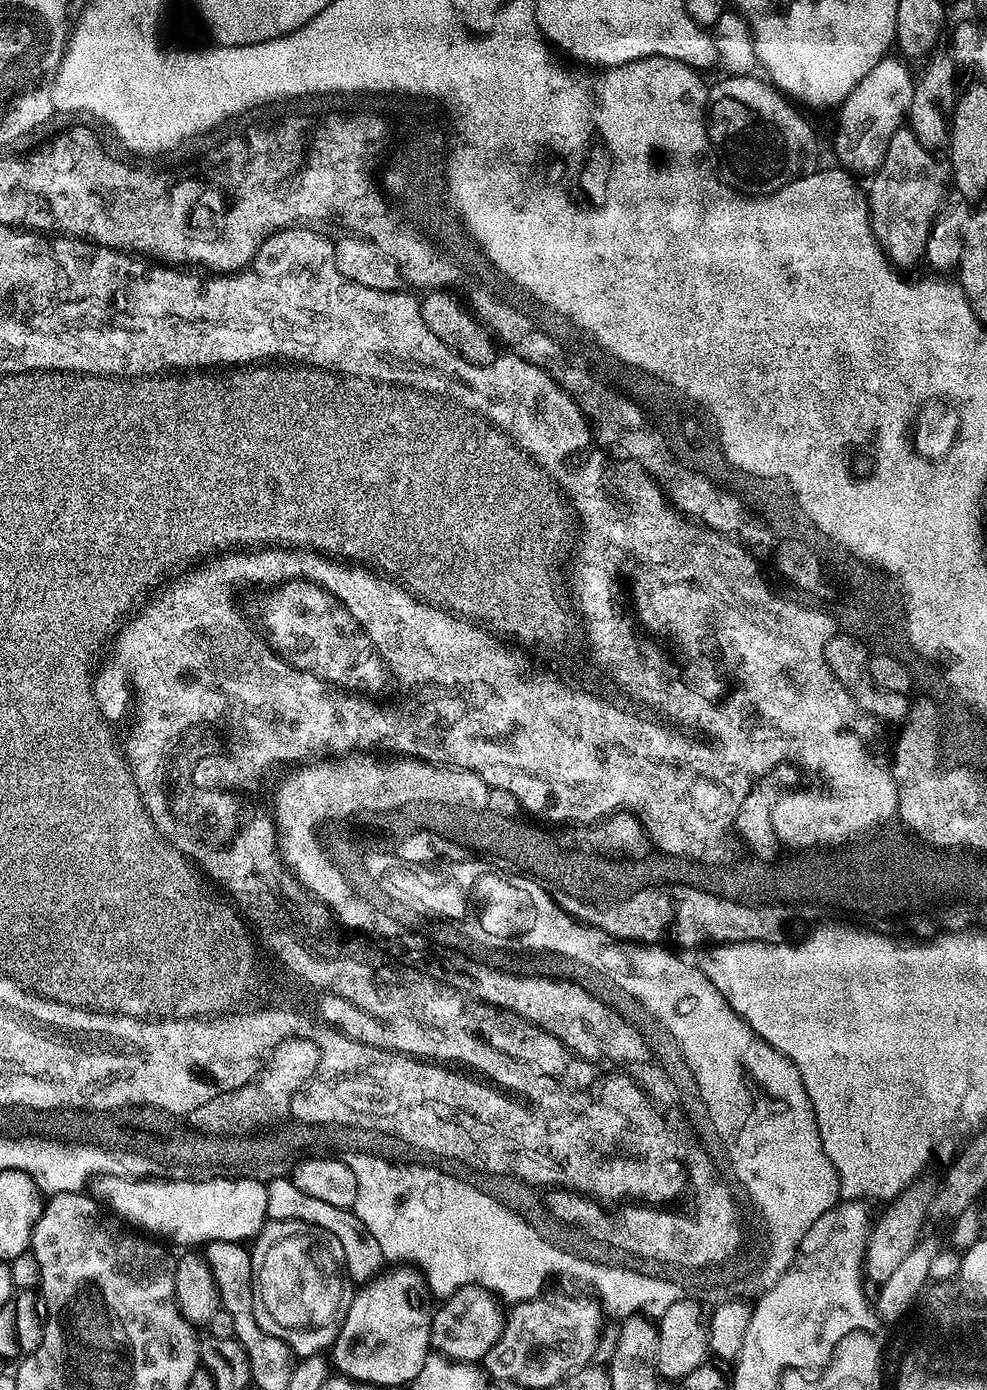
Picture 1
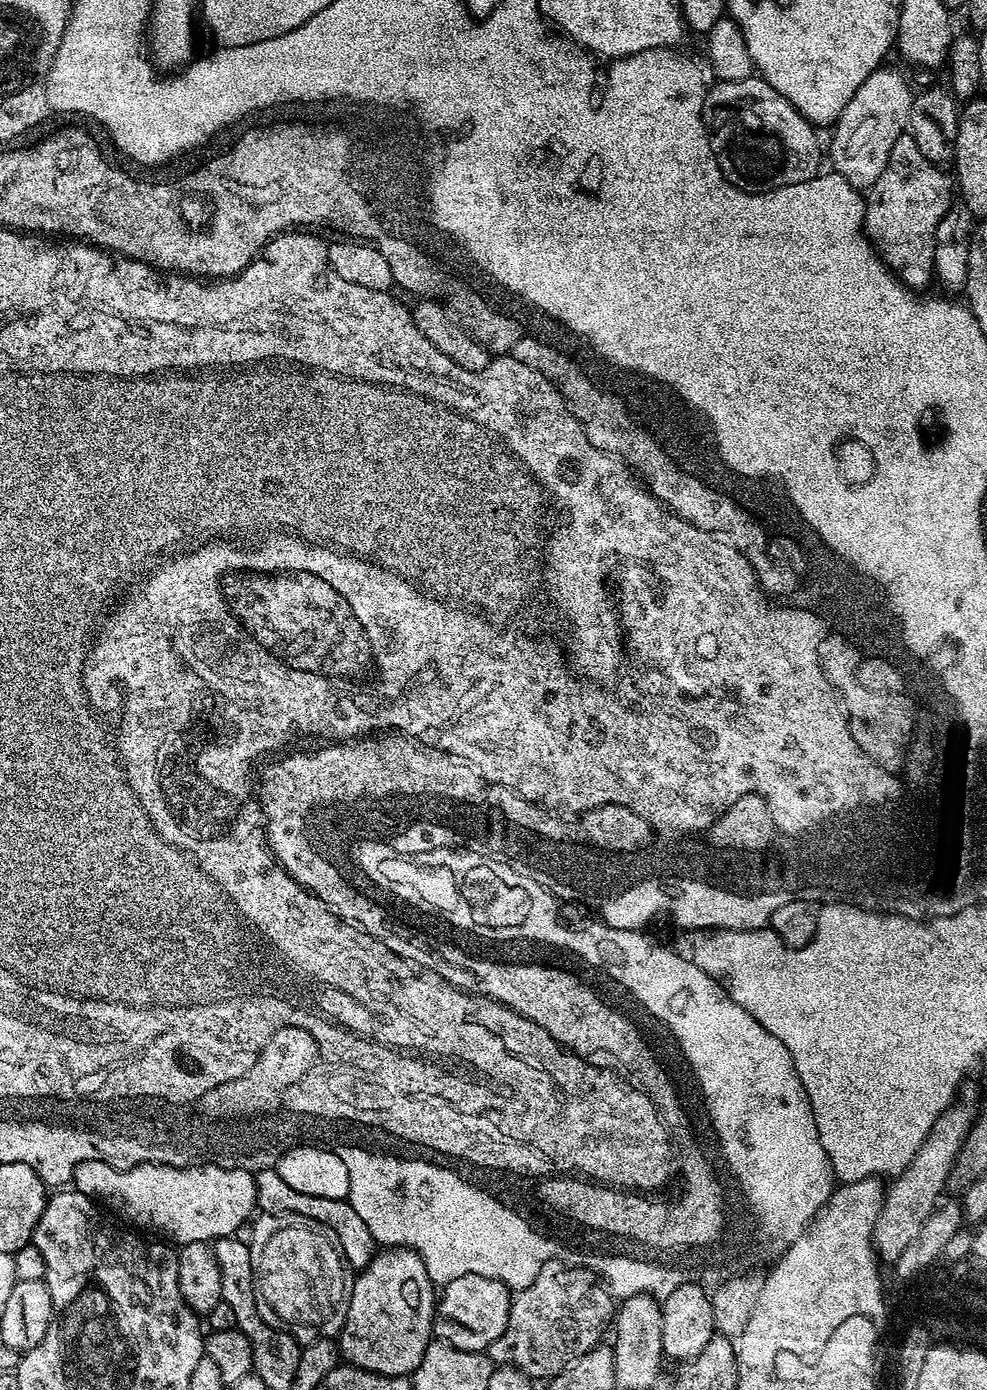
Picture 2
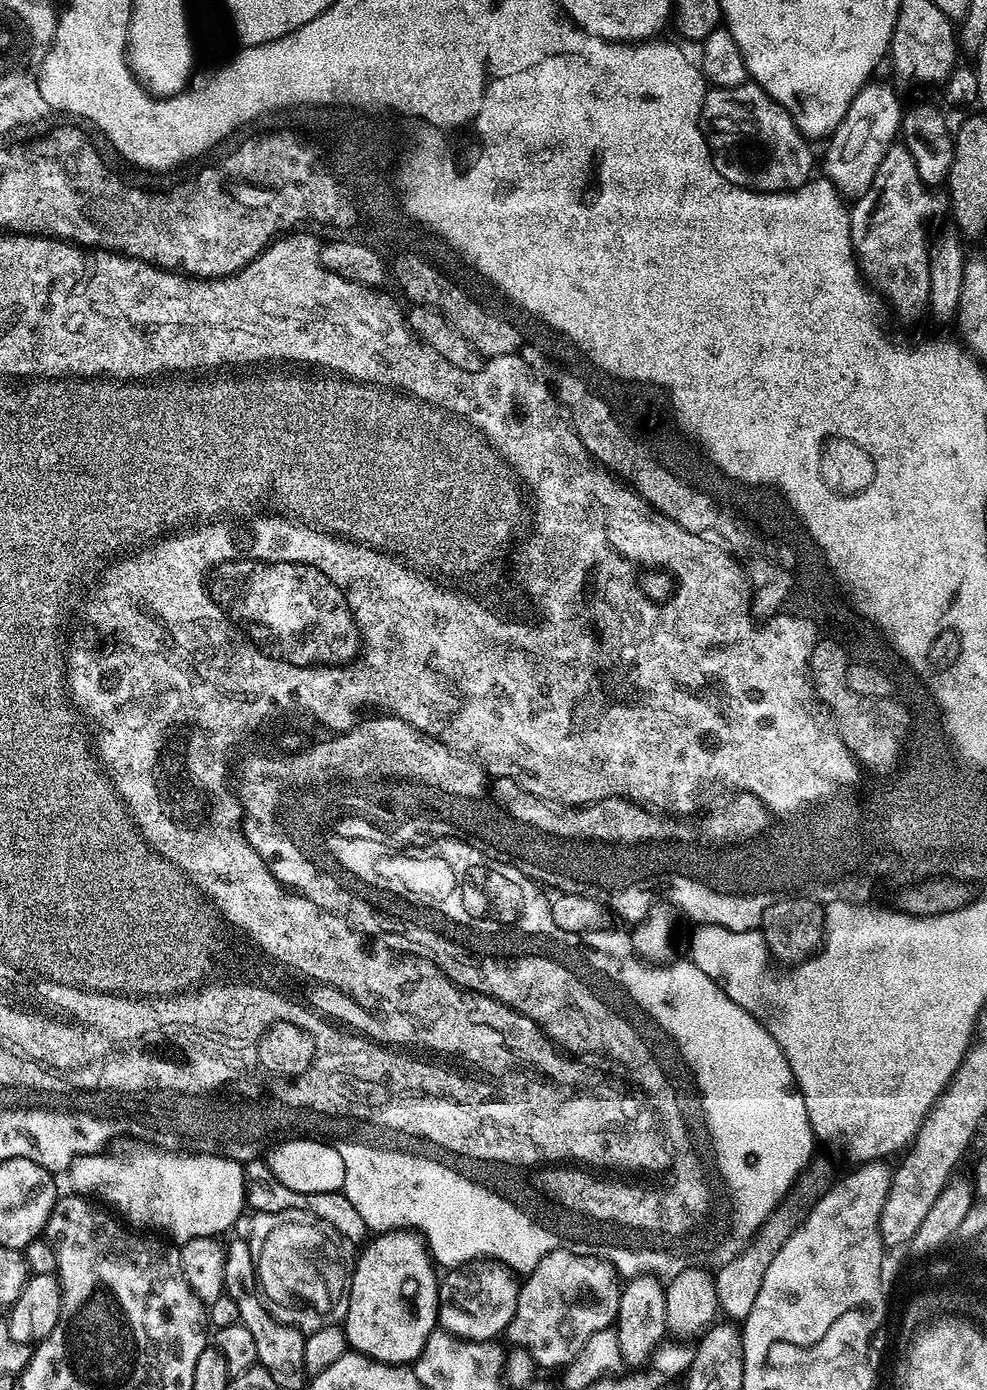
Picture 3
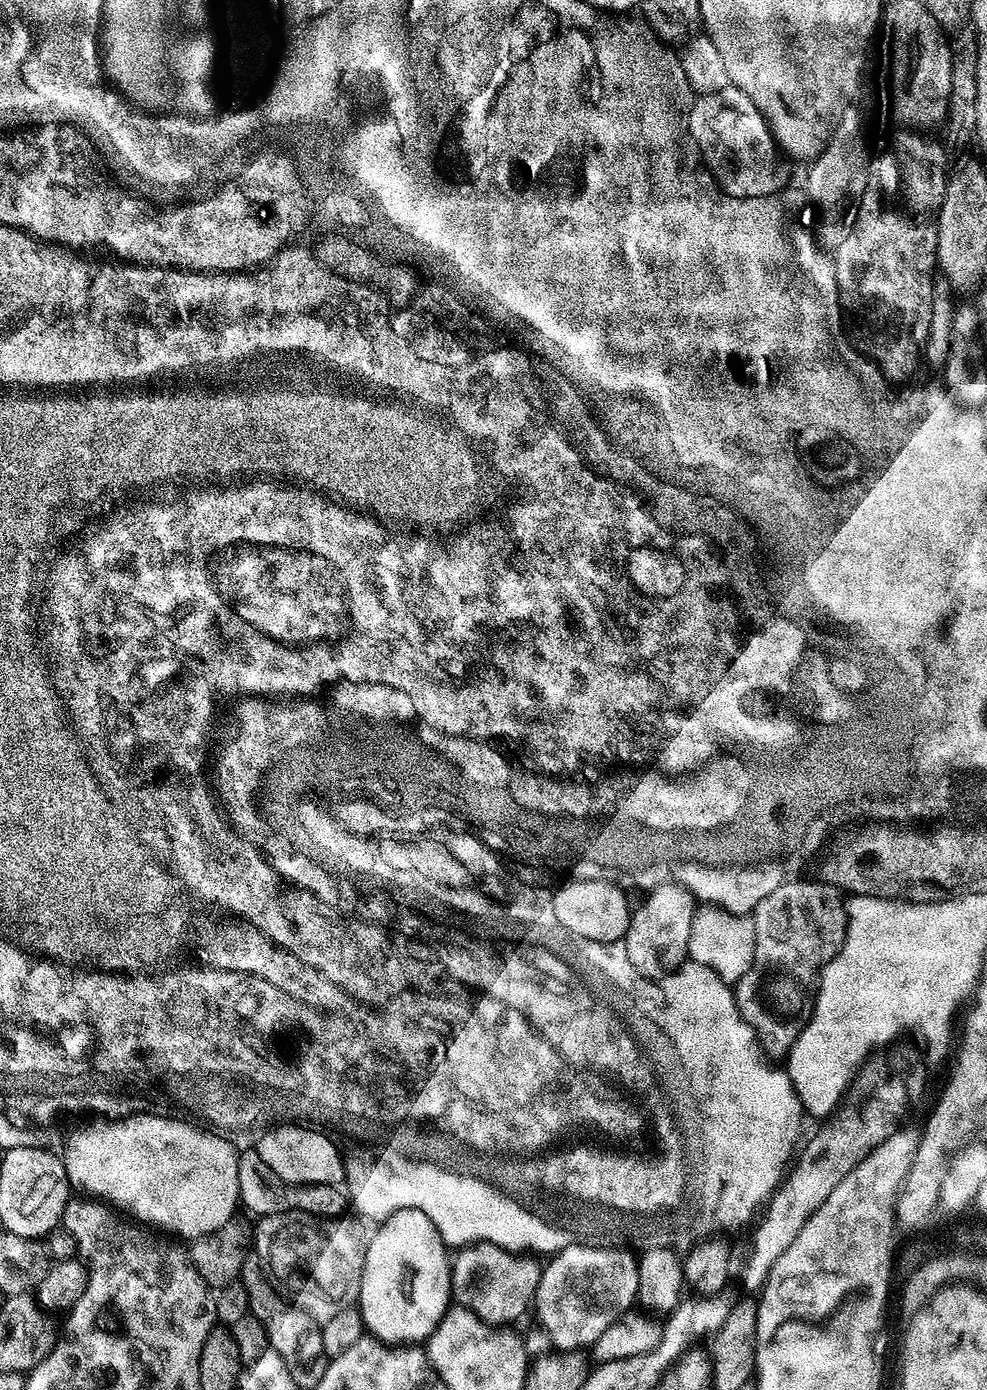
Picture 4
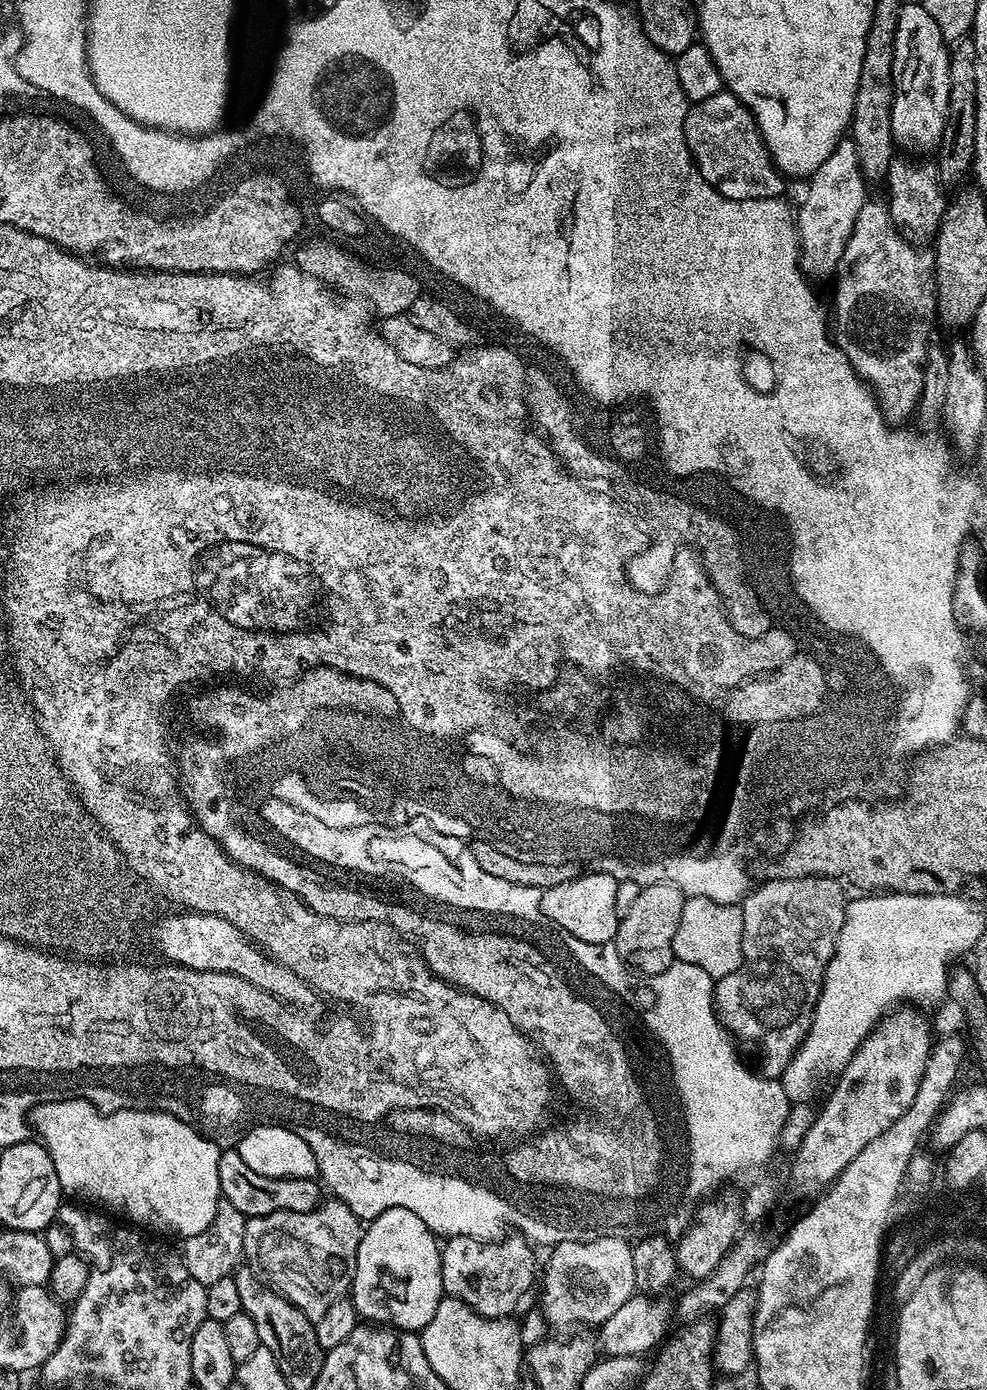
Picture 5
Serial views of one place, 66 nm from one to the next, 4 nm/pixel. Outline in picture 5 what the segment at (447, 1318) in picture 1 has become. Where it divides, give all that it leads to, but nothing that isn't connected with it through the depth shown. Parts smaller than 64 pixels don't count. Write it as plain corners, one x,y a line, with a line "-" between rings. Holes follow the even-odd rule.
505,1235
505,1240
489,1242
475,1236
449,1236
440,1253
442,1282
451,1299
460,1300
478,1314
493,1318
508,1318
520,1304
520,1299
538,1280
538,1264
533,1245
523,1235

